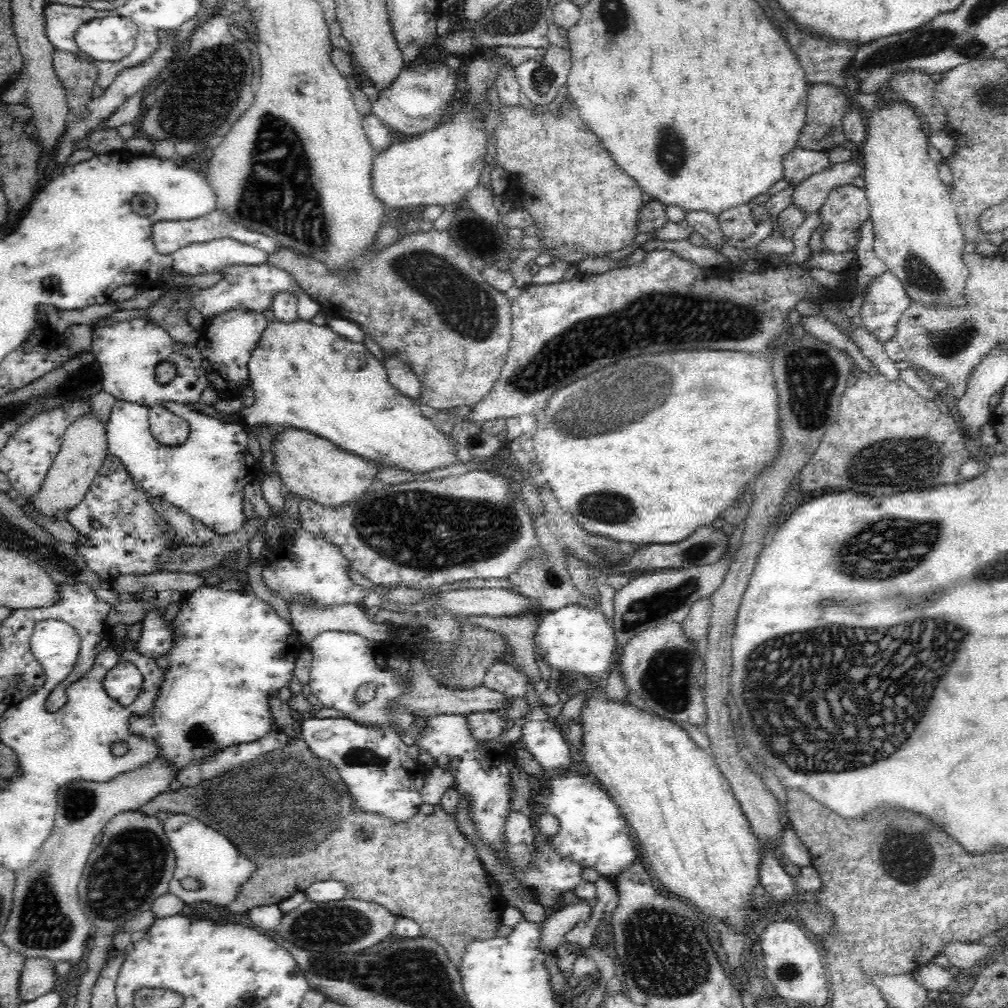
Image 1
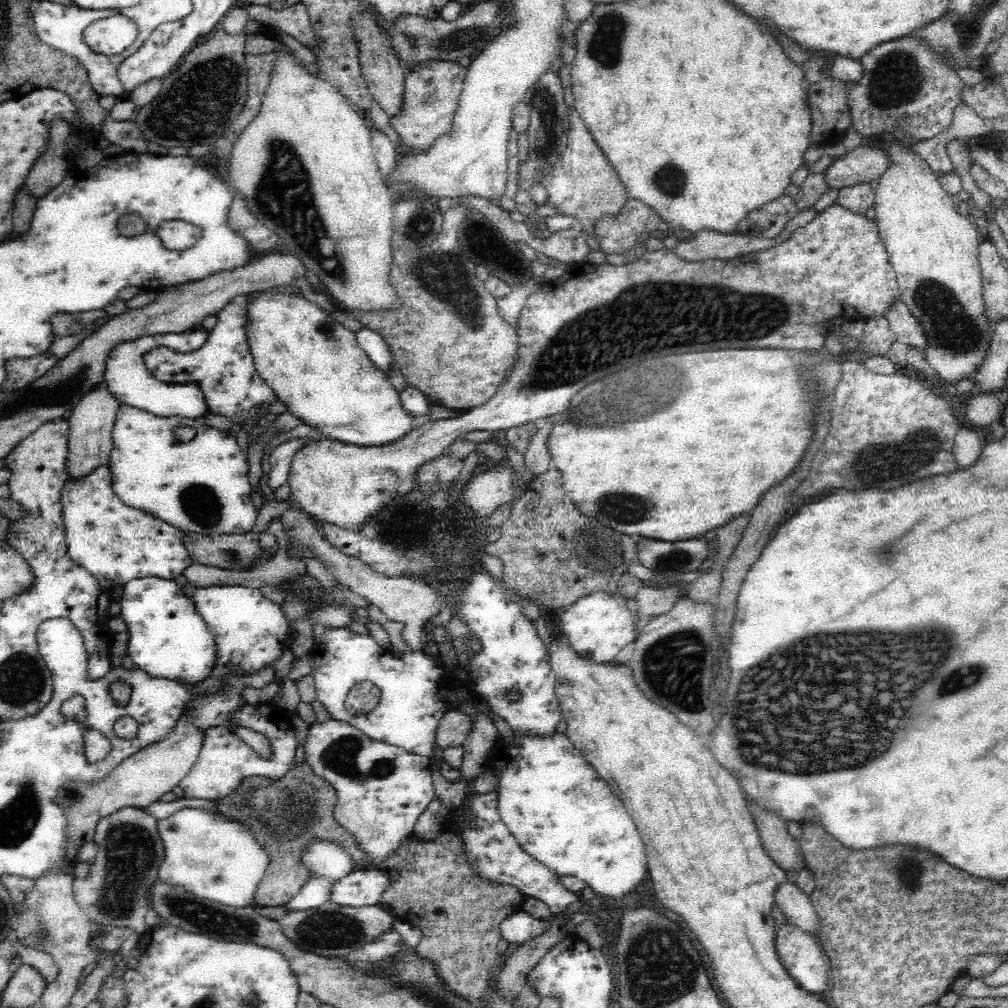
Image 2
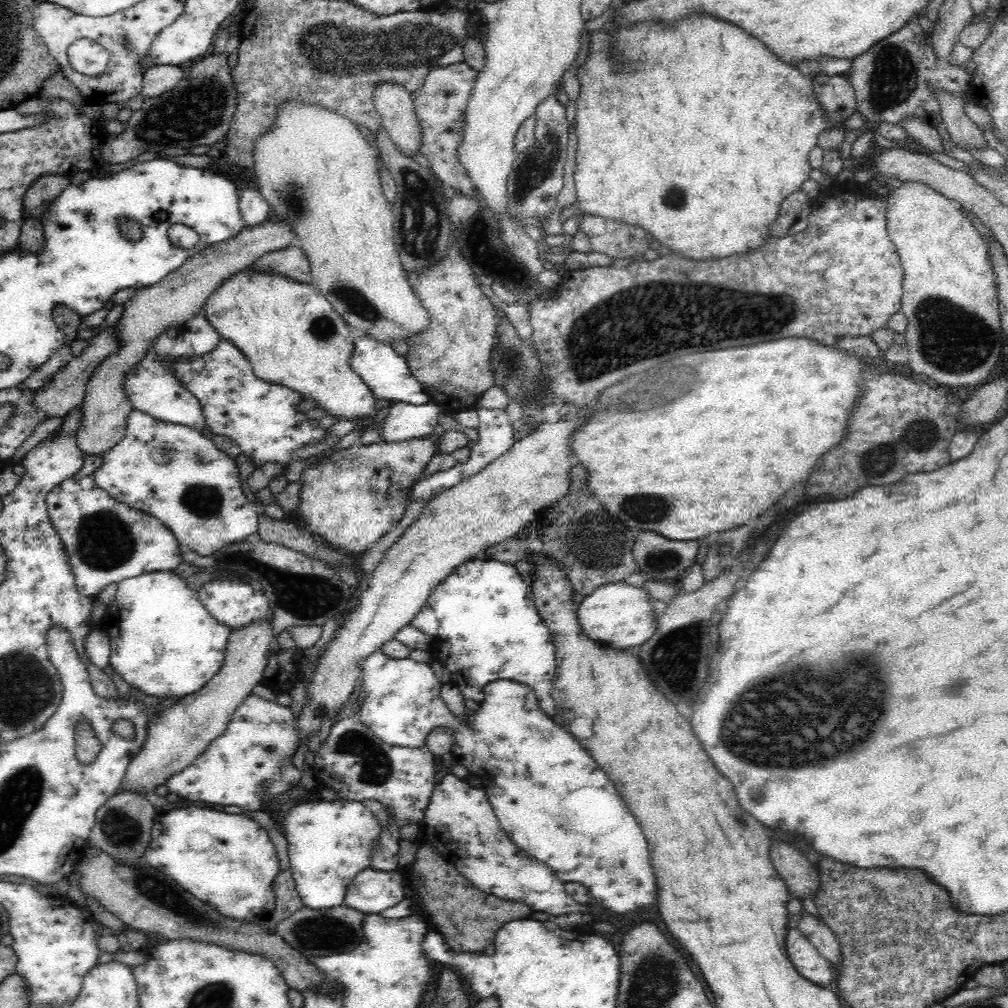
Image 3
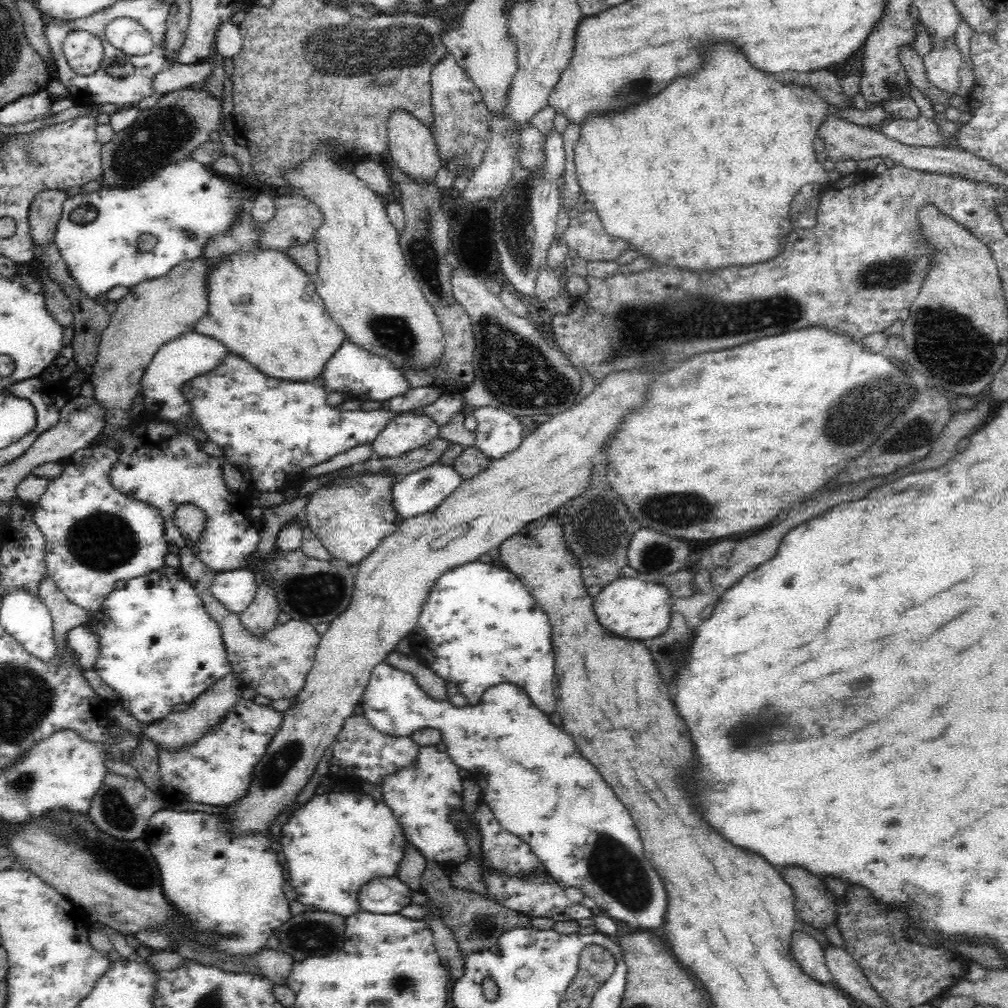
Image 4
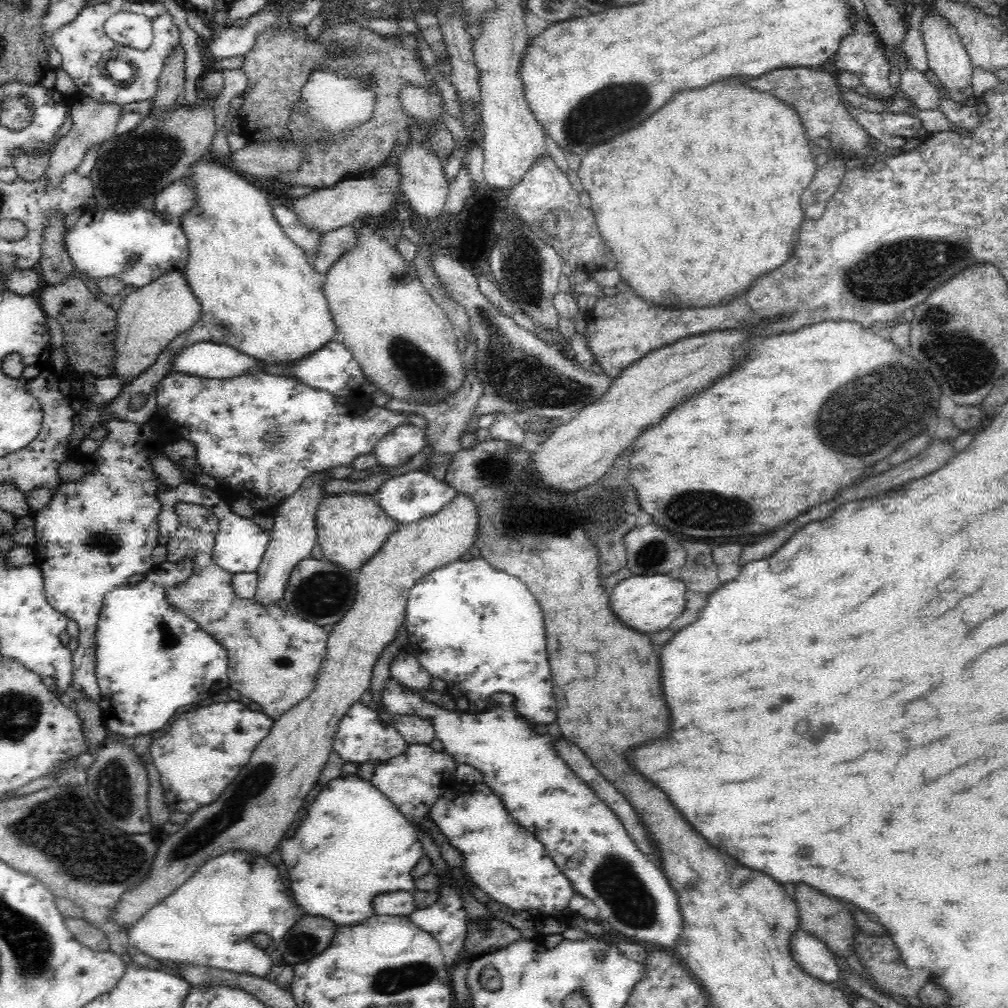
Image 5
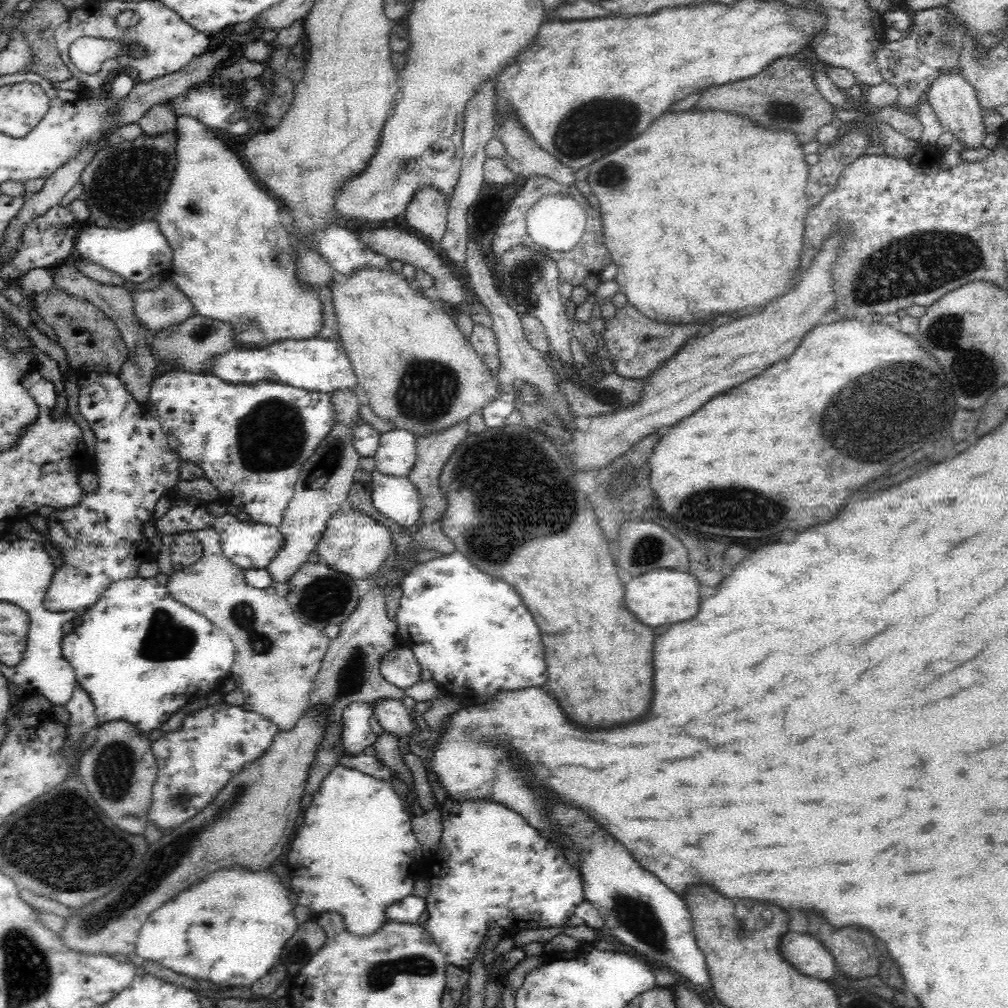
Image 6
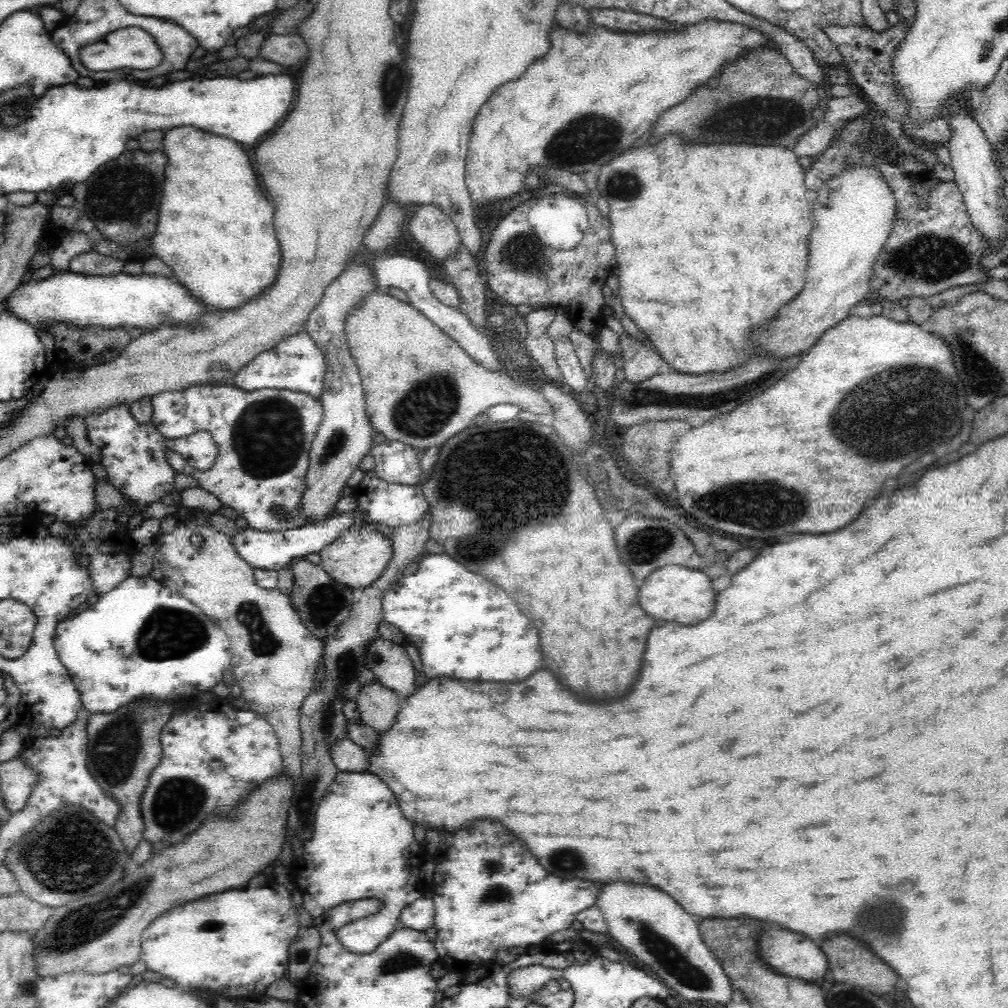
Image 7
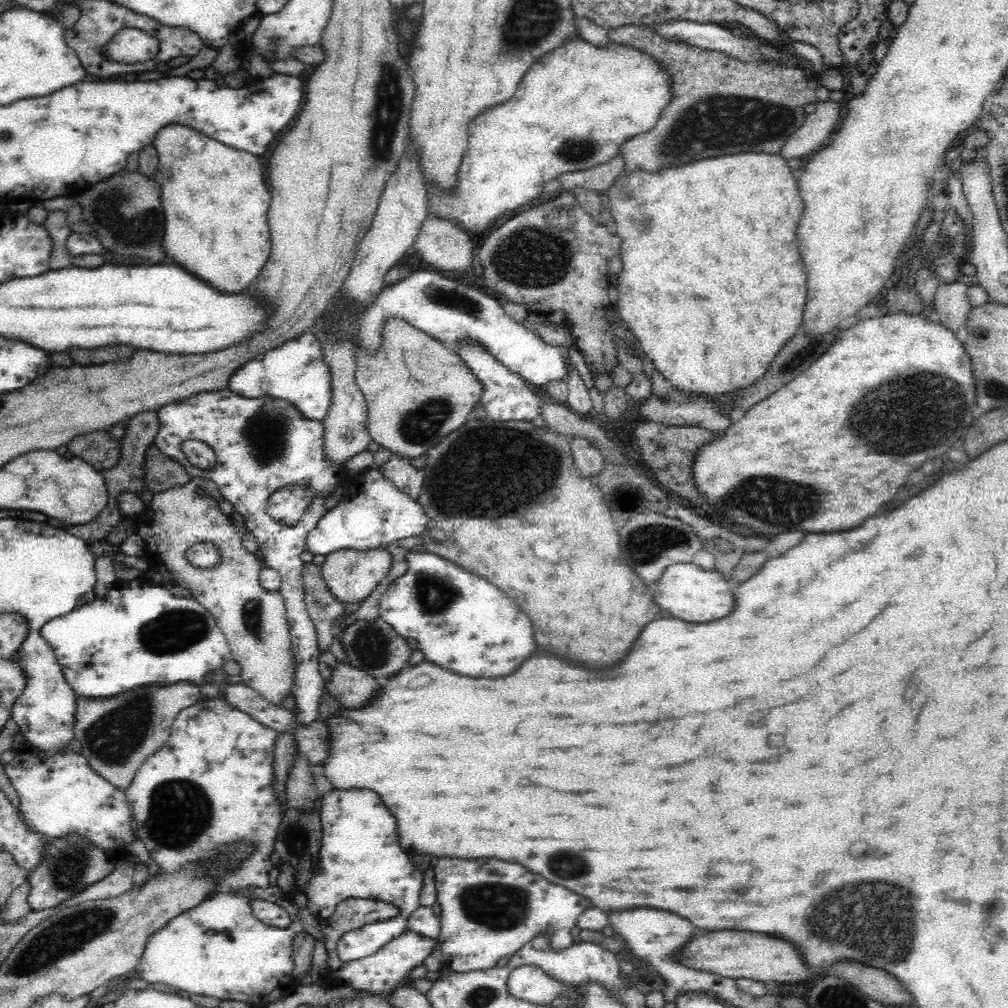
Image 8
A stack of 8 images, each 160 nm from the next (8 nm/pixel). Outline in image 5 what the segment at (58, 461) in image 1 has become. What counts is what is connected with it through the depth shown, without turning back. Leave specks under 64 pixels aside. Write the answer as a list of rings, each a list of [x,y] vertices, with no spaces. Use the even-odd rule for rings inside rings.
[[[399,157],[396,162],[389,159],[383,165],[378,165],[368,174],[362,175],[354,179],[346,179],[332,185],[330,188],[318,189],[317,191],[304,195],[294,201],[292,206],[293,212],[296,214],[298,221],[305,225],[305,228],[312,229],[313,232],[328,232],[334,229],[342,228],[346,225],[351,225],[357,219],[372,218],[381,219],[392,210],[392,206],[397,206],[402,202],[402,196],[398,194],[401,191],[401,176],[400,176]],[[172,270],[154,282],[123,297],[117,310],[117,335],[113,339],[114,376],[124,384],[142,374],[168,344],[192,328],[200,316],[200,303],[188,287],[182,270]]]

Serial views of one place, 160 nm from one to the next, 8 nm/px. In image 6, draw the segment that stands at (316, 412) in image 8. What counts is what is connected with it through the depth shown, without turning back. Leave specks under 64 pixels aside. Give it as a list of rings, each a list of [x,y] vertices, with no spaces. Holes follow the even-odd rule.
[[[318,336],[297,341],[288,338],[262,348],[232,349],[209,363],[209,374],[227,383],[253,385],[259,382],[284,383],[299,389],[329,394],[332,390],[359,390],[356,375],[341,341]]]

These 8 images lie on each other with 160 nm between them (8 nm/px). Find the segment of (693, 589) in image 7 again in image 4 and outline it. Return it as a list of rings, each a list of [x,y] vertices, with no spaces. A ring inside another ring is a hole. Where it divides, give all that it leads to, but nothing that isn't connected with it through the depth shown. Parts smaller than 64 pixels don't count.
[[[620,577],[607,584],[593,599],[593,612],[600,624],[612,634],[632,640],[648,640],[660,636],[670,624],[672,596],[660,581],[644,581],[637,577]]]

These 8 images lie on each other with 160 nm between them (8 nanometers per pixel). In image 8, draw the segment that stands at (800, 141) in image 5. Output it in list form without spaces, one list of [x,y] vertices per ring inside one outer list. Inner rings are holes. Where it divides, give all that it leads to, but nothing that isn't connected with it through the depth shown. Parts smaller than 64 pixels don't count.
[[[742,153],[698,160],[686,166],[665,167],[656,172],[636,169],[628,175],[621,174],[606,192],[614,216],[612,230],[621,238],[623,267],[618,273],[619,299],[616,303],[620,319],[628,323],[643,354],[652,360],[655,372],[679,391],[706,395],[716,406],[720,406],[720,410],[732,410],[732,394],[744,386],[752,386],[752,382],[768,370],[768,362],[772,362],[772,356],[780,352],[784,342],[800,332],[800,318],[807,301],[807,276],[804,262],[798,254],[796,226],[804,213],[804,203],[800,198],[796,175],[790,173],[786,161],[779,154]]]

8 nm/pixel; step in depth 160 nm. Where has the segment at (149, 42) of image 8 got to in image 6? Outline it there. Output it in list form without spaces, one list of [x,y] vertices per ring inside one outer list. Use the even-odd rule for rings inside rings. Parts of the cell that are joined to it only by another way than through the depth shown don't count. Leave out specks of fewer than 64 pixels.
[[[104,36],[77,38],[69,48],[71,61],[80,72],[98,74],[104,62],[120,57],[121,51],[128,59],[140,59],[140,45],[132,42],[120,43],[119,40],[107,40]]]

